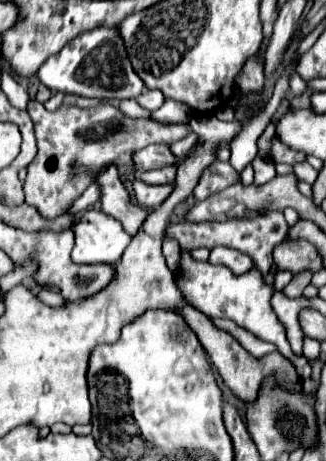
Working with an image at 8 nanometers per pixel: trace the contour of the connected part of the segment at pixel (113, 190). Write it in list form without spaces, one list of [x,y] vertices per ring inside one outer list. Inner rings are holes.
[[[107,164],[93,172],[93,182],[99,186],[101,210],[123,224],[123,228],[135,236],[147,218],[147,210],[139,204],[131,204],[127,190],[123,188],[115,164]]]

